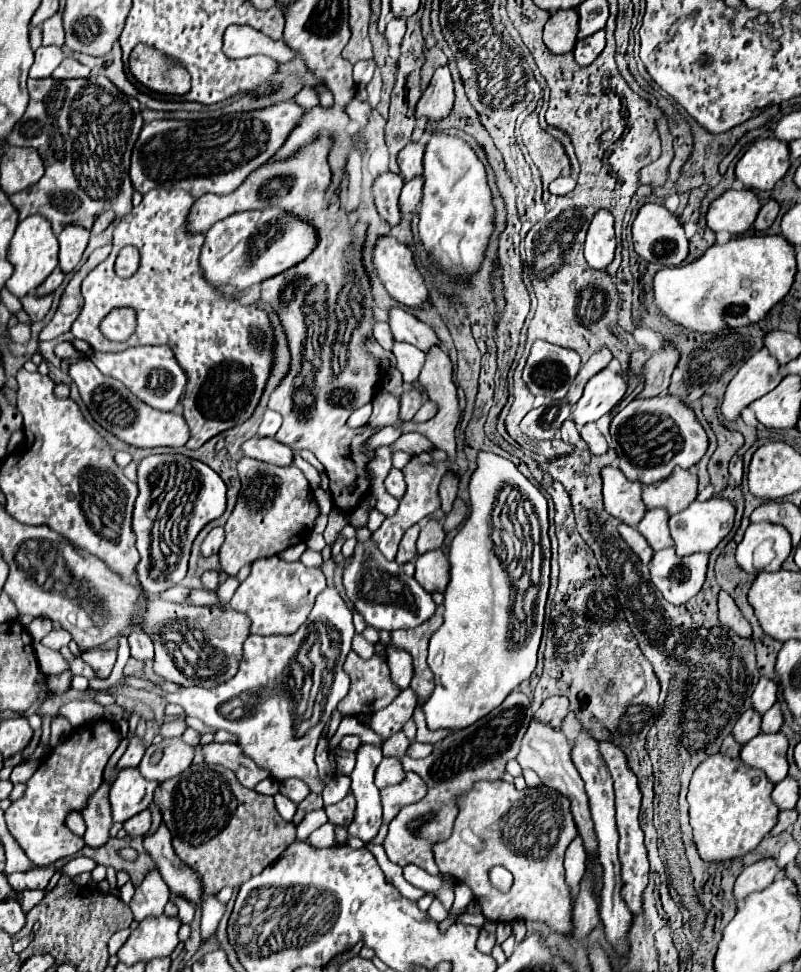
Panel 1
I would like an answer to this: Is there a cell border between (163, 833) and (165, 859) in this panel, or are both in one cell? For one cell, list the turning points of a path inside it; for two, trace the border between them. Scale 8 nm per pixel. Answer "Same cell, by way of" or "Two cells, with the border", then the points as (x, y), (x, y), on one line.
Same cell, by way of (158, 849), (161, 859)

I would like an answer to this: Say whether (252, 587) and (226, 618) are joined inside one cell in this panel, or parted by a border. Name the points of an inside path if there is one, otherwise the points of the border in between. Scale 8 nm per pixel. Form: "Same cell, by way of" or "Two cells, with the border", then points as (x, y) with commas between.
Two cells, with the border (229, 606), (232, 609), (239, 611), (240, 613), (245, 613), (251, 619), (251, 634)

